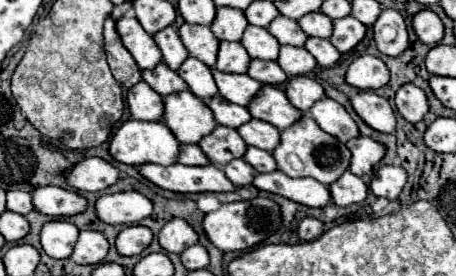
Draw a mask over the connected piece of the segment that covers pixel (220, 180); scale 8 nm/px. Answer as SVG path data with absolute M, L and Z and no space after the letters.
M144 163L138 173L142 177L146 177L148 181L152 181L154 185L174 191L174 193L208 193L208 191L234 191L236 187L232 185L232 181L216 167L216 165L200 165L200 167L188 167L182 163L174 163L174 165L156 165L156 163Z

